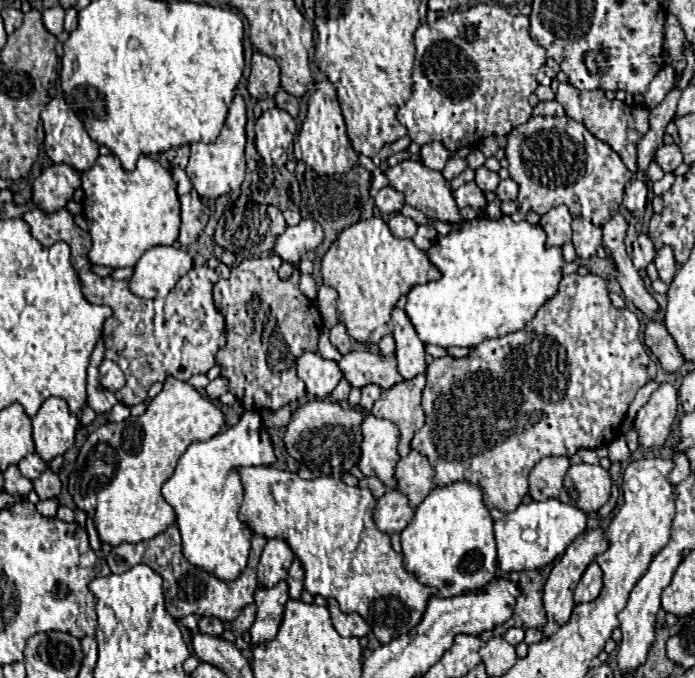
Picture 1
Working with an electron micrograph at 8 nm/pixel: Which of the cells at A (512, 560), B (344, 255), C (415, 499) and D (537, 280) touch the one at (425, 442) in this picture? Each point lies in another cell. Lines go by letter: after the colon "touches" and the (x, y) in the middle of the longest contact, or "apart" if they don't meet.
A: touches (512, 510)
B: apart
C: touches (428, 464)
D: touches (526, 324)

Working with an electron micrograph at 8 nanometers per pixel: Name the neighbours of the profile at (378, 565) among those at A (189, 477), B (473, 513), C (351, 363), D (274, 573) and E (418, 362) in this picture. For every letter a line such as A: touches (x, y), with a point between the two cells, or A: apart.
A: touches (242, 491)
B: touches (415, 576)
C: apart
D: touches (285, 542)
E: apart

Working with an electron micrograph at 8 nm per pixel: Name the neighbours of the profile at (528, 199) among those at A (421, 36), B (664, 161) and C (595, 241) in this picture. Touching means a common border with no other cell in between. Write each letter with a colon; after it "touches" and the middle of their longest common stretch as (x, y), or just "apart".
A: touches (520, 124)
B: apart
C: touches (589, 220)

